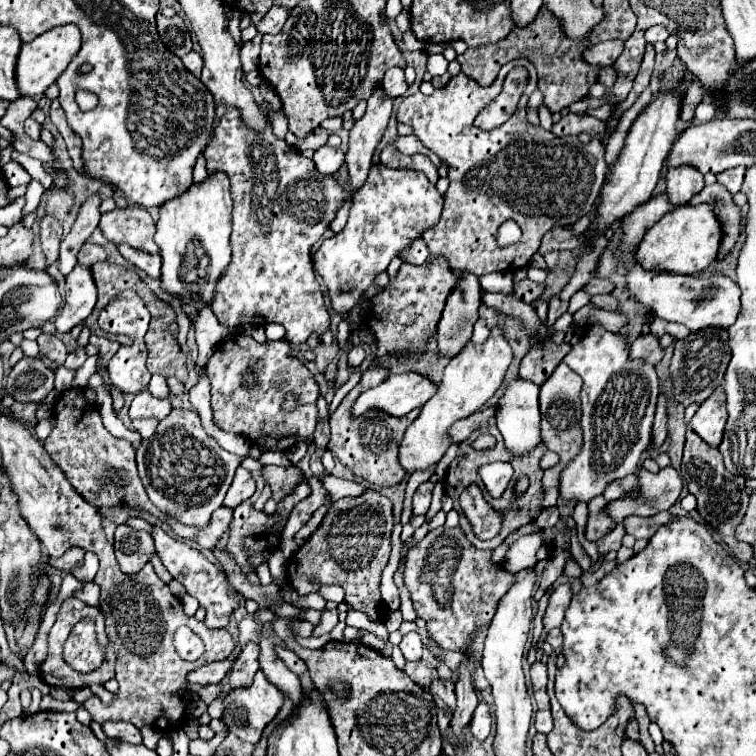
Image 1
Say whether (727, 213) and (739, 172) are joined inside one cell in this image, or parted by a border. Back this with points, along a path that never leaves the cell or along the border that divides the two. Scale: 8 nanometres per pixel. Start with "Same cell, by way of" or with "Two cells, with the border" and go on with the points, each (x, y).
Two cells, with the border (717, 182), (724, 185), (724, 187), (726, 187), (726, 189), (728, 189), (728, 191), (730, 191), (730, 193), (733, 194)

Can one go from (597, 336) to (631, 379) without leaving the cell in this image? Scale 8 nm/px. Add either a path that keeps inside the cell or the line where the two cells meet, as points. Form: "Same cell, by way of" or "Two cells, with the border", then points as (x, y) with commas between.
Same cell, by way of (591, 347), (618, 357)

